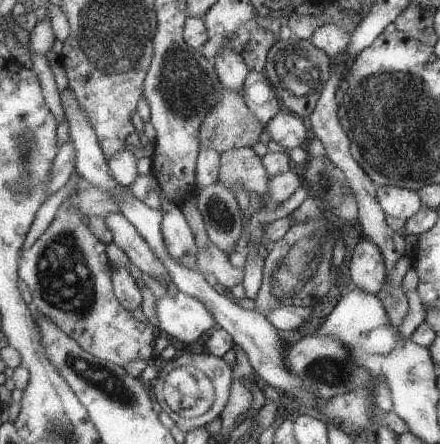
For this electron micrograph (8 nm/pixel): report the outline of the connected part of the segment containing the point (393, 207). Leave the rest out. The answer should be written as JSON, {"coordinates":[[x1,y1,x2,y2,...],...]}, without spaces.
{"coordinates":[[381,186,377,190,376,198,385,215,391,215,404,221,414,216,422,206,417,191,400,187]]}

